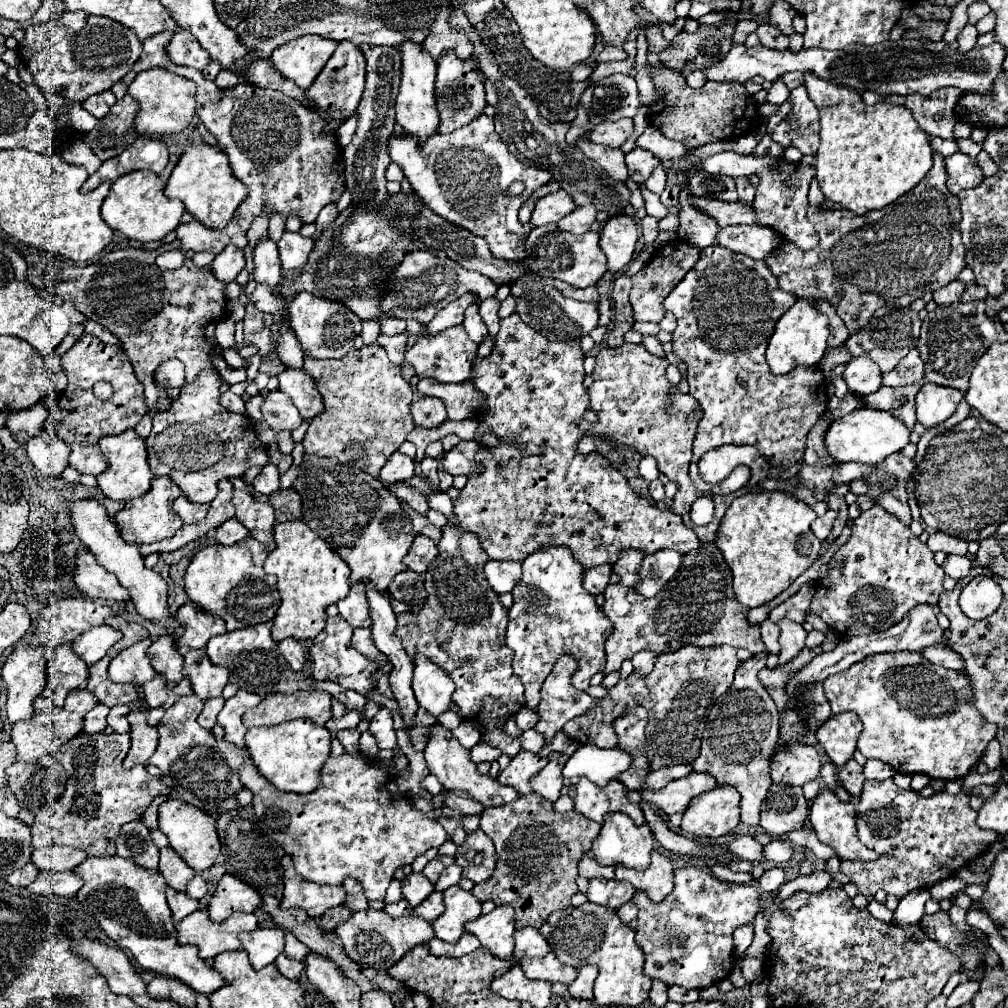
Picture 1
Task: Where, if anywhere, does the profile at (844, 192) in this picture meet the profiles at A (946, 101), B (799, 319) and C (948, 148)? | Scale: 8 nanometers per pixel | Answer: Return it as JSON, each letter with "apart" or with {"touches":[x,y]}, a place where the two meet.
{"A":{"touches":[916,119]},"B":"apart","C":{"touches":[929,144]}}

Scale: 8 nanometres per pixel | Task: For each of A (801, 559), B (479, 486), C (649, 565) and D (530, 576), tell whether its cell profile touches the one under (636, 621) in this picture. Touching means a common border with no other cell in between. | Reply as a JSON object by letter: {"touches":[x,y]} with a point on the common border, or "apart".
{"A":{"touches":[731,575]},"B":{"touches":[691,550]},"C":{"touches":[663,588]},"D":{"touches":[608,637]}}

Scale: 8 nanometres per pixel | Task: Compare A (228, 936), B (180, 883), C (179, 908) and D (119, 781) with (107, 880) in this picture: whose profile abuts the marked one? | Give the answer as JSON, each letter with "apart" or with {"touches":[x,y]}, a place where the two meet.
{"A":{"touches":[187,944]},"B":{"touches":[163,877]},"C":{"touches":[168,906]},"D":{"touches":[100,855]}}

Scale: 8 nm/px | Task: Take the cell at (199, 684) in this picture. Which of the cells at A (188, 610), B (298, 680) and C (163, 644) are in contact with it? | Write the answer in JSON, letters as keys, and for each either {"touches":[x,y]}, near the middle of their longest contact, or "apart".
{"A":{"touches":[193,648]},"B":{"touches":[217,663]},"C":{"touches":[182,664]}}

